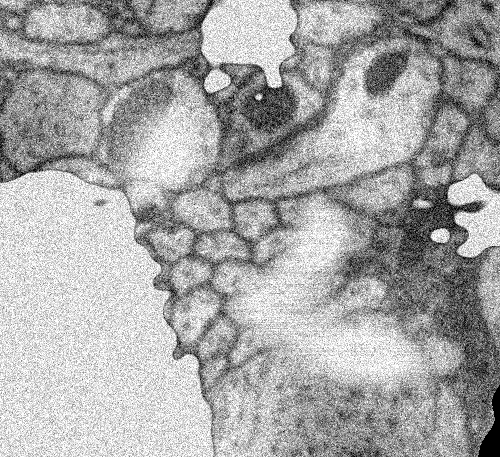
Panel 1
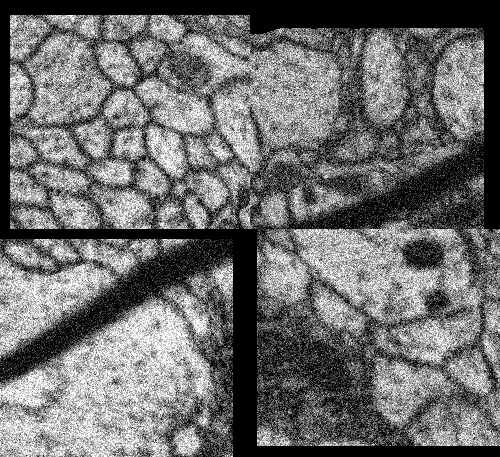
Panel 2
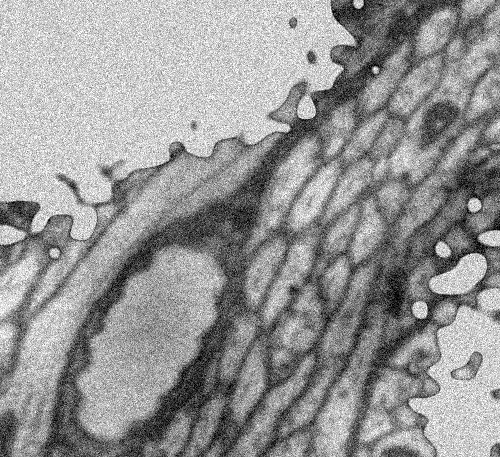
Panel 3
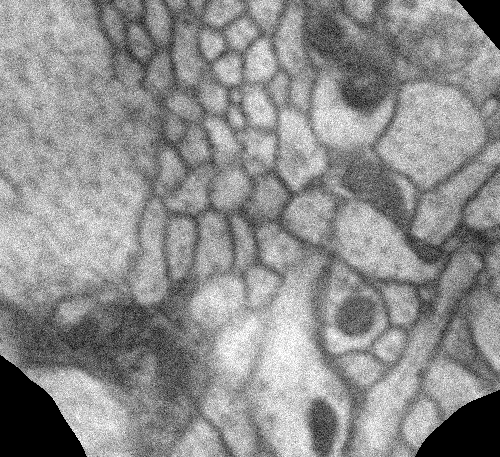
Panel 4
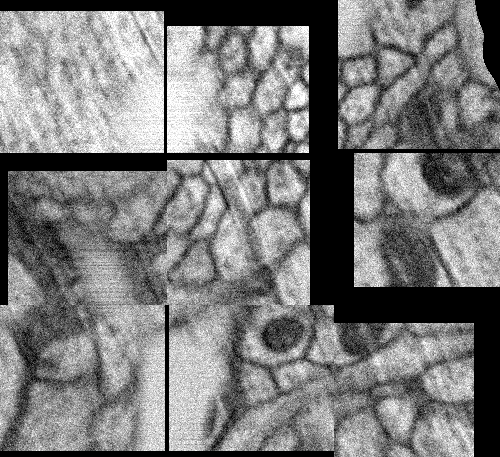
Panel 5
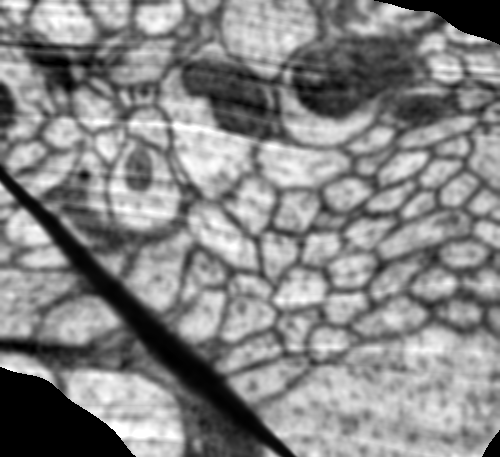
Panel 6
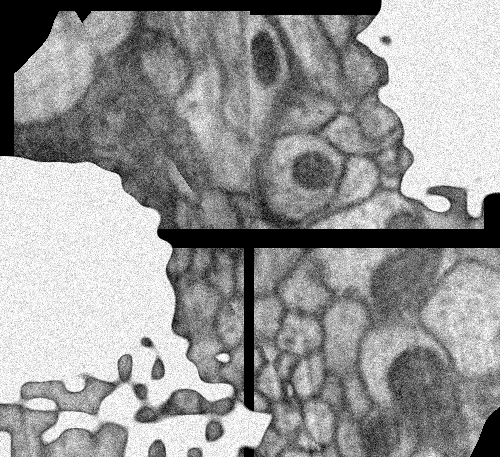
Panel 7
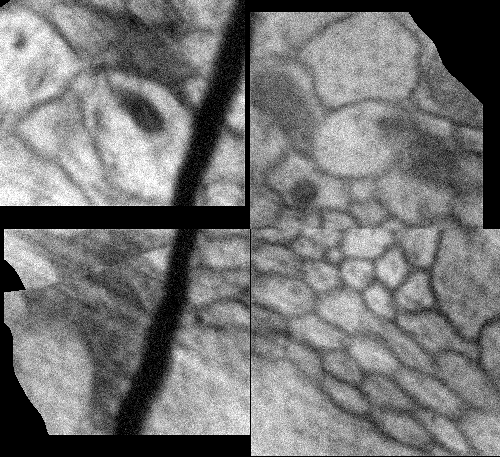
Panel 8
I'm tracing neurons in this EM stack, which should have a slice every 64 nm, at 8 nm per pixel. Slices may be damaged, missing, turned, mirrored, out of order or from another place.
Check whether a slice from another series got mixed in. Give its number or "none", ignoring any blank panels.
3

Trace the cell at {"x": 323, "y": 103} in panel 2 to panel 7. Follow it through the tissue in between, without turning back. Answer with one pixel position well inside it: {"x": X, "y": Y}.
{"x": 485, "y": 315}

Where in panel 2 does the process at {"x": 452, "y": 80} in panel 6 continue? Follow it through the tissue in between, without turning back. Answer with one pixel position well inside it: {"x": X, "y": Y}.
{"x": 162, "y": 25}

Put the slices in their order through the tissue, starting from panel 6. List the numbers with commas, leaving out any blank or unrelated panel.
6, 7, 5, 4, 1, 8, 2

